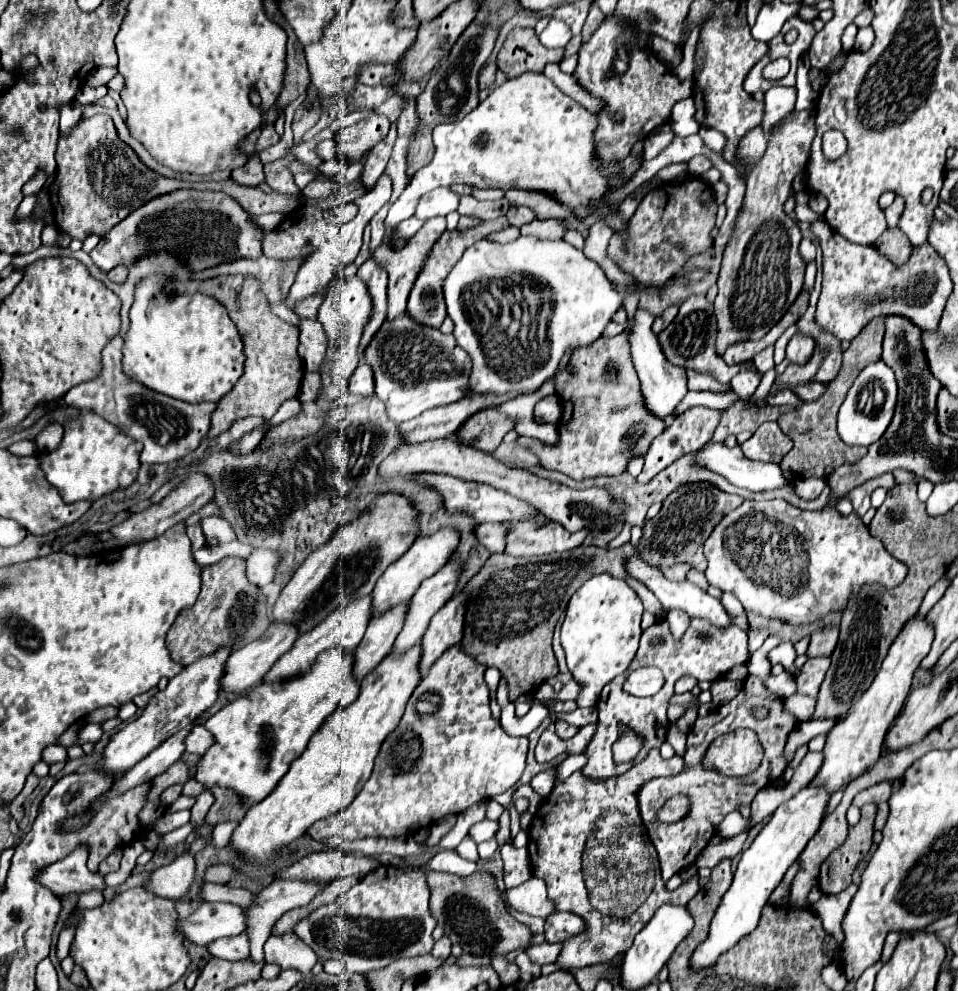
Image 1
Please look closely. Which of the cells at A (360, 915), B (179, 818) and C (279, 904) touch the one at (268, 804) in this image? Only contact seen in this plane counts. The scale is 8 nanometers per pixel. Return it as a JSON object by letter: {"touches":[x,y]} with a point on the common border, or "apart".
{"A":"apart","B":"apart","C":"apart"}

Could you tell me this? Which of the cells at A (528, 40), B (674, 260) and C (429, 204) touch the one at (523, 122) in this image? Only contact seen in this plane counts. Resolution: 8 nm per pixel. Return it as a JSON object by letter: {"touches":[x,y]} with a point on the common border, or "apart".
{"A":{"touches":[524,73]},"B":{"touches":[625,233]},"C":{"touches":[425,193]}}

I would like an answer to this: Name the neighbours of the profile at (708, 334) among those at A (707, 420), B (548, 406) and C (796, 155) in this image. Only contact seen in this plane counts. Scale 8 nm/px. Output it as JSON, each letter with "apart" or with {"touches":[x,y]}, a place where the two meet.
{"A":"apart","B":"apart","C":{"touches":[717,330]}}

